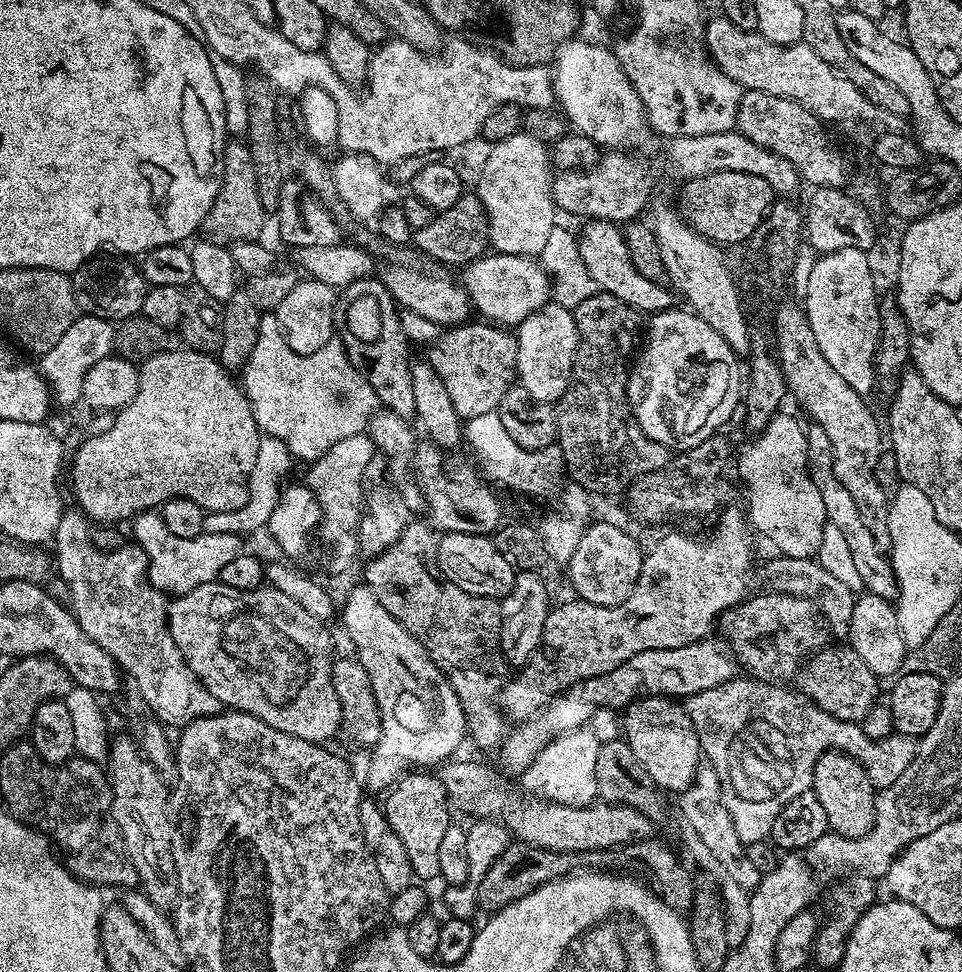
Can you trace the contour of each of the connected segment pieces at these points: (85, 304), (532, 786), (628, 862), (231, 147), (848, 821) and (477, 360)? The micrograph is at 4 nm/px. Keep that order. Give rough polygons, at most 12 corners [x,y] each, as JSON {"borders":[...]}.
{"borders":[[[120,254],[71,273],[77,309],[119,322],[142,313],[150,285]],[[592,729],[557,736],[524,771],[525,793],[597,799]],[[657,838],[601,852],[508,843],[475,885],[491,914],[573,870],[627,874],[675,912],[696,881]],[[248,145],[224,146],[203,239],[259,241],[266,209]],[[823,752],[811,791],[828,827],[853,840],[874,826],[878,792],[853,756]],[[457,324],[426,348],[464,422],[517,379],[507,327]]]}

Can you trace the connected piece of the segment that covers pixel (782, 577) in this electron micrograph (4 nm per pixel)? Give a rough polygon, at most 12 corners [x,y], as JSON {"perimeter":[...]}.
{"perimeter":[[808,554],[773,555],[767,591],[815,603],[844,638],[857,593]]}

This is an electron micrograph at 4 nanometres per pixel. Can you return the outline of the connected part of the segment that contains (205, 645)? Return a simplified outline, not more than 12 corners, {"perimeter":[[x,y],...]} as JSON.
{"perimeter":[[281,590],[177,595],[168,632],[221,705],[340,732],[332,636]]}

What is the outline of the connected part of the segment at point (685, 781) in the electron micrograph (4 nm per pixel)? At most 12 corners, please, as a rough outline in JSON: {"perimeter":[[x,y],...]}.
{"perimeter":[[632,701],[622,736],[665,793],[702,766],[683,703]]}

